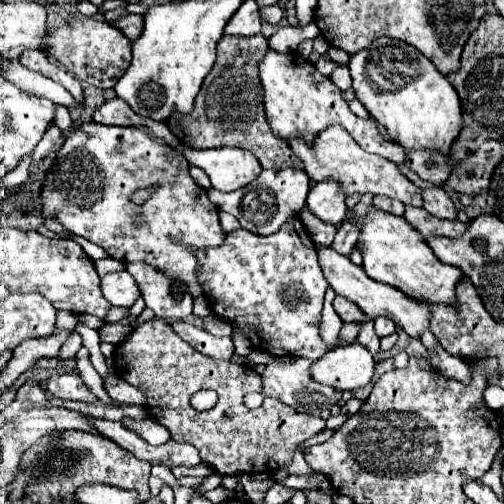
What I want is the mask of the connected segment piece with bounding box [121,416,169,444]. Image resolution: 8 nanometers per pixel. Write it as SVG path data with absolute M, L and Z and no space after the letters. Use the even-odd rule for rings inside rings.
M123 418L121 424L125 428L131 428L133 432L137 432L143 440L147 440L149 444L163 444L169 440L169 432L167 428L163 428L159 422L151 420L151 418L145 418L145 420L133 420L133 418Z

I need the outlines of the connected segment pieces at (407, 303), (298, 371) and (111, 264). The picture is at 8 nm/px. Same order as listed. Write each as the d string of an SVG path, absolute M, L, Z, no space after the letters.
M317 246L317 254L319 254L319 264L325 272L325 278L329 282L329 286L343 298L351 300L353 304L357 304L367 316L377 318L377 316L387 316L391 318L395 324L401 324L401 328L411 336L411 338L419 338L419 334L423 330L429 328L429 308L427 304L421 304L413 298L409 298L405 292L389 286L389 284L381 284L375 282L373 278L369 278L365 274L365 270L361 266L355 266L347 256L339 256L333 248L329 246Z
M275 358L271 360L261 378L263 378L263 394L269 398L283 400L283 404L295 408L297 412L307 412L315 414L321 418L329 418L331 408L333 408L333 388L323 386L315 380L311 380L311 364L315 360L303 360L303 358Z
M103 258L103 260L95 260L93 262L99 276L105 276L109 272L117 272L117 270L125 270L125 264L123 262L117 262L117 260L111 260L111 258Z

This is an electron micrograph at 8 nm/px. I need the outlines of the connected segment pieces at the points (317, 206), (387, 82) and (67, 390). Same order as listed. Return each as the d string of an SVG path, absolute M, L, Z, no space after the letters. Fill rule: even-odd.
M323 180L309 190L307 208L323 222L339 226L341 220L347 216L345 198L347 194L339 184L335 184L335 180Z
M379 38L369 48L351 56L349 70L357 100L387 128L395 142L407 150L451 150L463 124L459 96L447 78L417 48L399 40Z
M77 374L51 376L51 378L47 378L45 388L51 396L63 398L63 400L75 400L75 402L85 402L85 404L97 404L99 402L99 398L89 390L89 386Z

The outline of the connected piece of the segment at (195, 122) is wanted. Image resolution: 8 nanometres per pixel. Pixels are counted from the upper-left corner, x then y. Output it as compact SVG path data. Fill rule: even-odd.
M223 36L217 44L217 62L207 74L201 92L195 98L193 112L173 112L167 120L169 130L191 148L241 146L251 150L263 168L303 168L293 150L271 132L263 112L263 88L257 76L257 62L267 50L267 38L255 36Z

